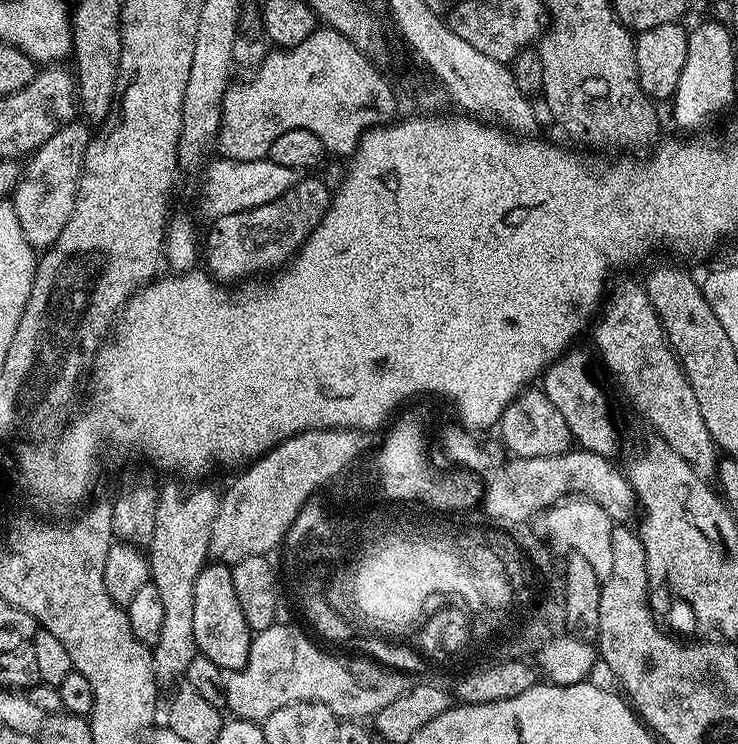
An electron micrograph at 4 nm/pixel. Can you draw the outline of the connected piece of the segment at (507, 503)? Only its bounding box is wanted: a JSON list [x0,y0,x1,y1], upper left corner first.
[483,450,637,524]

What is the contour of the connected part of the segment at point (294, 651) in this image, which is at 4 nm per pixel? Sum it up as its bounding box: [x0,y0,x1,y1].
[225,622,414,722]

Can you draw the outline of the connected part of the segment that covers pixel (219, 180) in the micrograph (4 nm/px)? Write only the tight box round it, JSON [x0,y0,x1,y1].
[200,158,302,222]

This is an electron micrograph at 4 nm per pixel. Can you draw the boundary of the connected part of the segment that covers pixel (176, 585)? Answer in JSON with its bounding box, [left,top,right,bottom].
[146,484,221,682]

